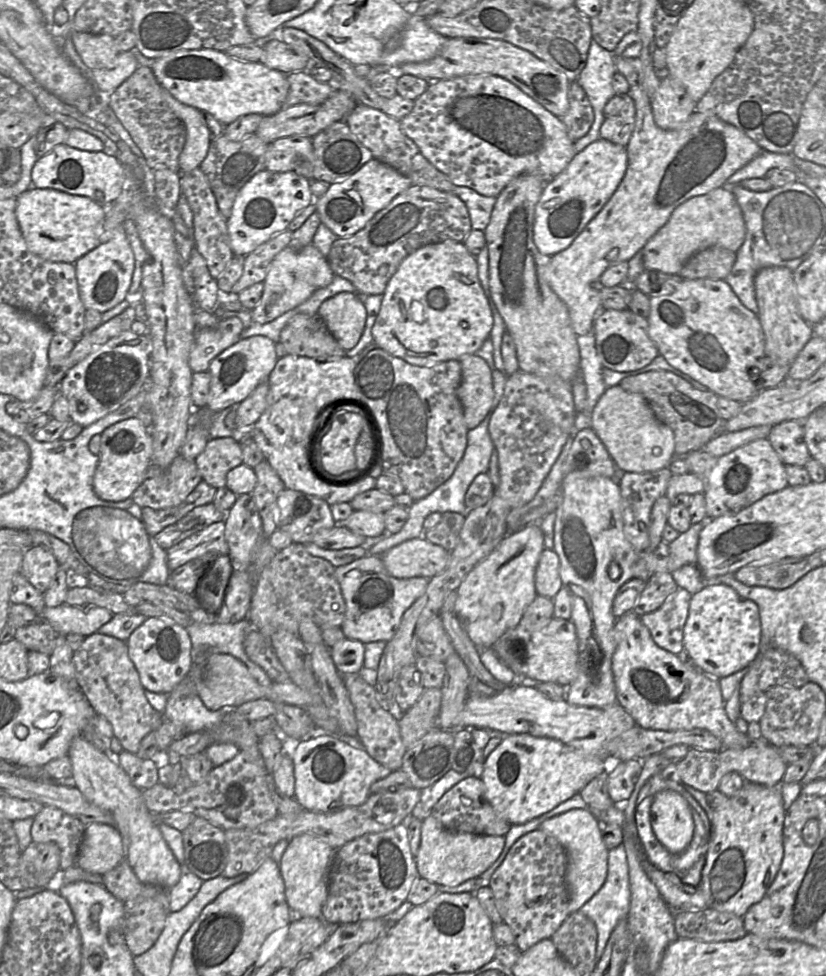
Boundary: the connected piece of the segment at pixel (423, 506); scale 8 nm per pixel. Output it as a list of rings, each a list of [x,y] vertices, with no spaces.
[[[494,368],[492,369],[492,380],[494,387],[494,398],[492,406],[484,420],[477,427],[468,431],[467,447],[465,449],[463,457],[459,461],[451,477],[448,480],[446,480],[443,484],[438,486],[429,495],[420,500],[415,501],[413,505],[409,508],[409,517],[405,522],[404,526],[402,527],[402,529],[395,534],[385,533],[382,539],[379,540],[369,549],[368,555],[382,555],[390,548],[398,544],[401,544],[404,541],[423,536],[425,532],[424,521],[426,517],[433,512],[440,513],[458,512],[466,516],[468,512],[468,509],[465,504],[465,494],[467,492],[467,489],[469,488],[473,479],[478,474],[487,473],[489,469],[491,454],[495,449],[489,434],[488,426],[490,423],[490,419],[504,394],[507,375],[504,372],[500,371],[499,369]]]

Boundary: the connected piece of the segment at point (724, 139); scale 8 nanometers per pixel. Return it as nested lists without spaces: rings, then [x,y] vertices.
[[[614,56],[616,71],[621,73],[629,85],[628,95],[635,104],[635,126],[626,146],[627,169],[625,175],[603,208],[588,222],[569,247],[553,255],[546,269],[546,281],[555,294],[568,308],[574,332],[586,335],[594,331],[594,320],[602,309],[599,280],[609,267],[629,261],[648,240],[668,221],[673,210],[686,200],[706,194],[715,188],[725,186],[726,180],[742,168],[763,149],[735,126],[721,120],[712,112],[693,112],[679,127],[663,130],[653,118],[650,98],[644,90],[644,70],[637,58]]]

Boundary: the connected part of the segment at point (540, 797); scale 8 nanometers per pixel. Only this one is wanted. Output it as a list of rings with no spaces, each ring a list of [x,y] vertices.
[[[510,734],[485,759],[481,780],[485,788],[485,798],[496,813],[511,825],[519,825],[551,811],[579,794],[592,779],[604,771],[605,764],[601,757],[584,754],[561,741],[530,734]]]

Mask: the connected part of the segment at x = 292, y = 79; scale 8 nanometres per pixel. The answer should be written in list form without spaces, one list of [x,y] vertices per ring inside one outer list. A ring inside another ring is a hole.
[[[304,70],[287,74],[287,80],[289,90],[285,106],[317,105],[324,102],[337,89],[330,83],[318,82]]]

